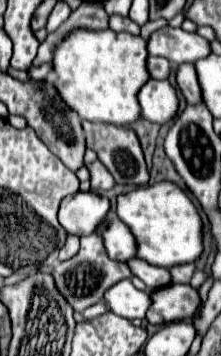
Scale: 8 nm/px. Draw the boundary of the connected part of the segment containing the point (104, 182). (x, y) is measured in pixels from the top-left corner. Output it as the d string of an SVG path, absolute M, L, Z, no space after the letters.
M94 160L92 164L84 164L90 172L90 184L92 190L110 190L114 186L114 178L106 170L106 166L100 160Z

